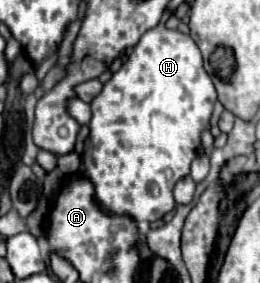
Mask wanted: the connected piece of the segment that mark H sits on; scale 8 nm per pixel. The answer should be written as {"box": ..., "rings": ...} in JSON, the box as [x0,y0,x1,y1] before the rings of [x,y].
{"box":[83,23,215,229],"rings":[[[163,23],[147,31],[127,63],[113,73],[103,91],[91,101],[93,117],[89,121],[83,163],[101,205],[113,215],[131,217],[141,229],[147,229],[151,221],[163,219],[175,207],[173,185],[189,175],[189,165],[197,155],[201,131],[209,127],[215,101],[215,87],[211,87],[211,79],[203,71],[203,57],[195,41],[189,35],[167,29]]]}

